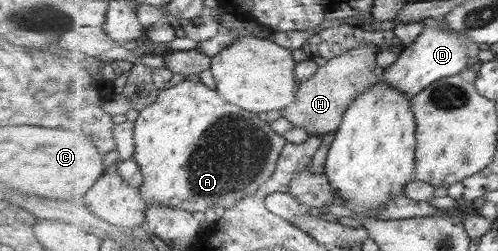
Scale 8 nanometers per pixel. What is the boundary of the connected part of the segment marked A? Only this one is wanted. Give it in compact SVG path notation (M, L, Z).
M179 79L169 86L166 90L160 92L158 99L139 112L139 116L134 121L134 137L136 149L134 159L139 163L143 173L143 184L138 188L141 191L142 197L148 204L162 204L171 208L183 208L196 215L202 215L209 208L221 212L225 208L233 208L240 200L253 196L263 186L271 175L275 172L280 159L281 153L288 143L287 138L281 134L277 134L268 122L265 122L257 113L245 110L236 104L231 104L217 90L207 88L201 82L191 82L191 80Z

